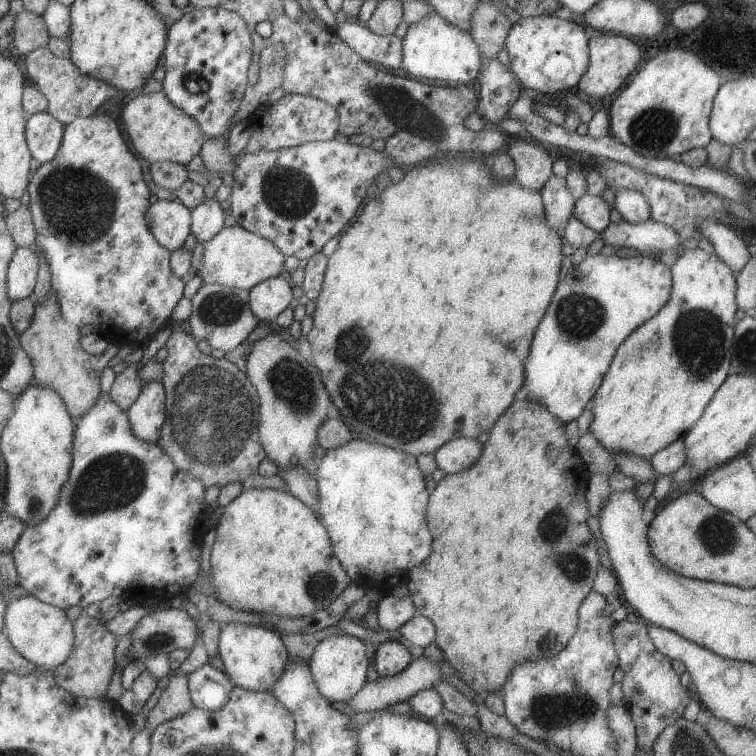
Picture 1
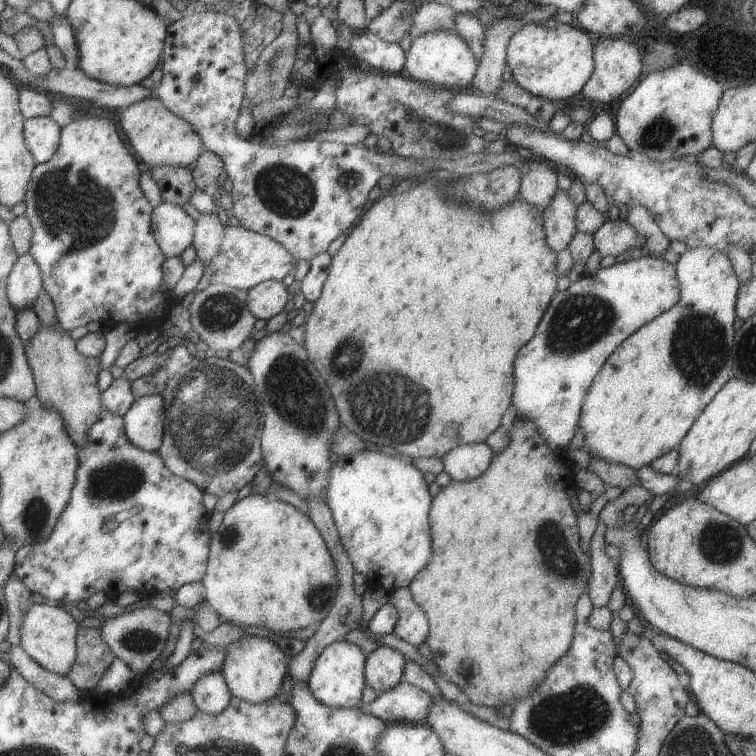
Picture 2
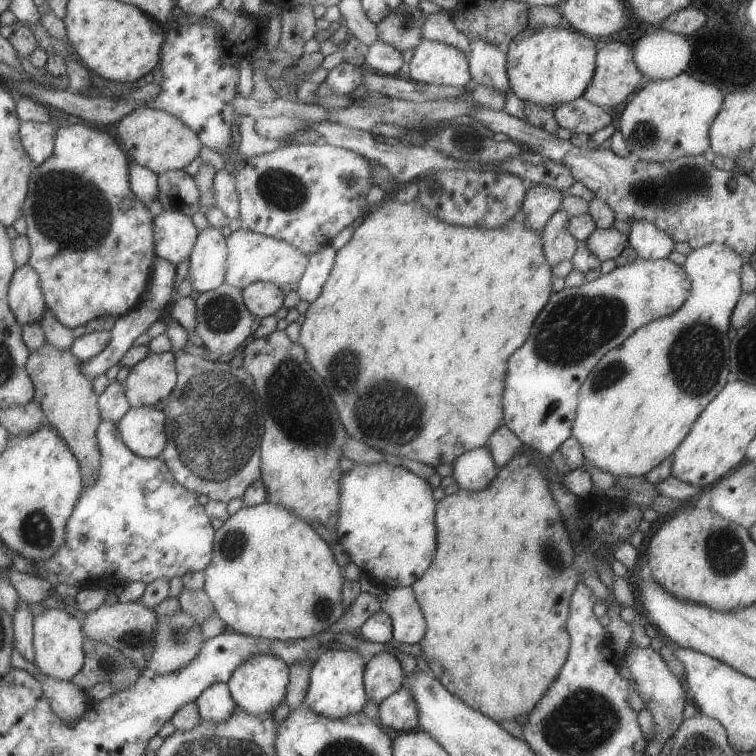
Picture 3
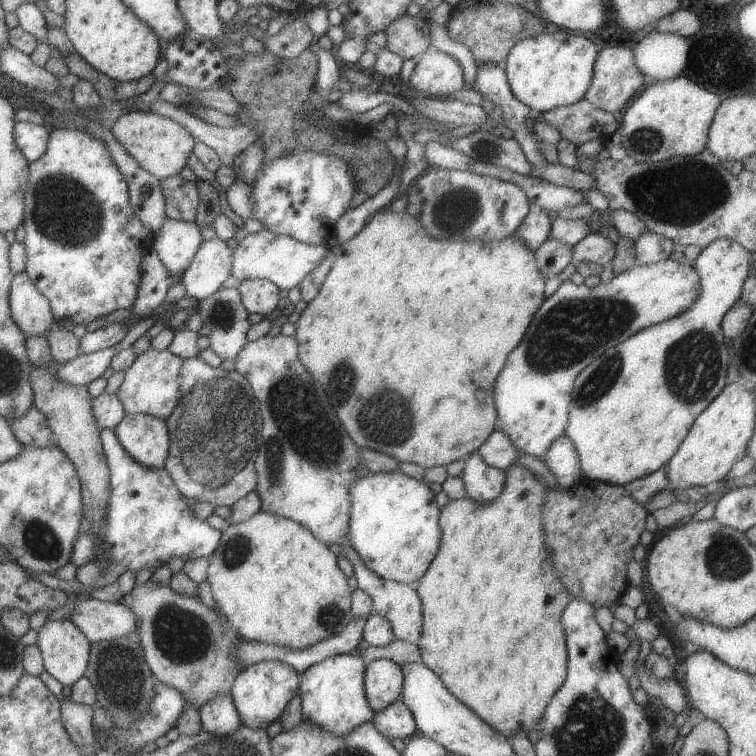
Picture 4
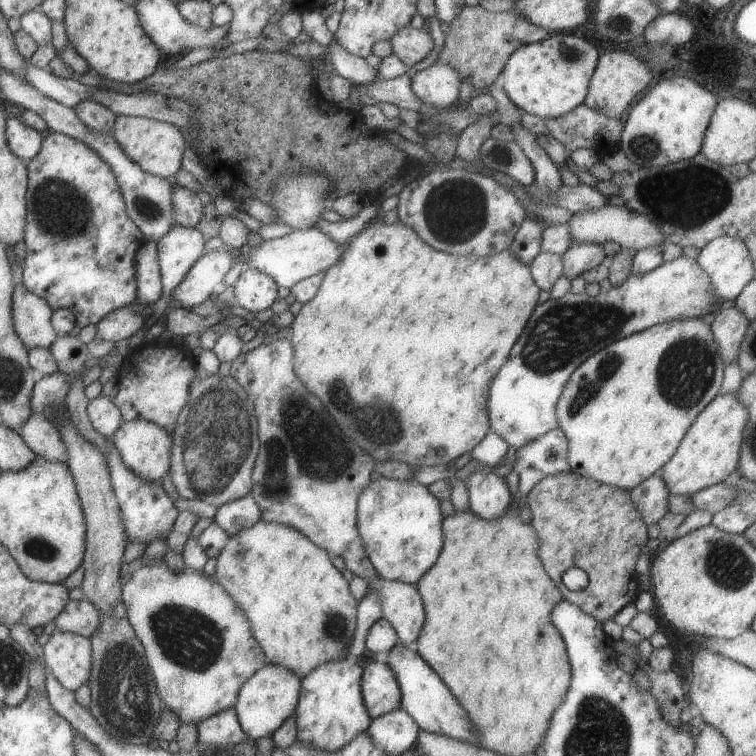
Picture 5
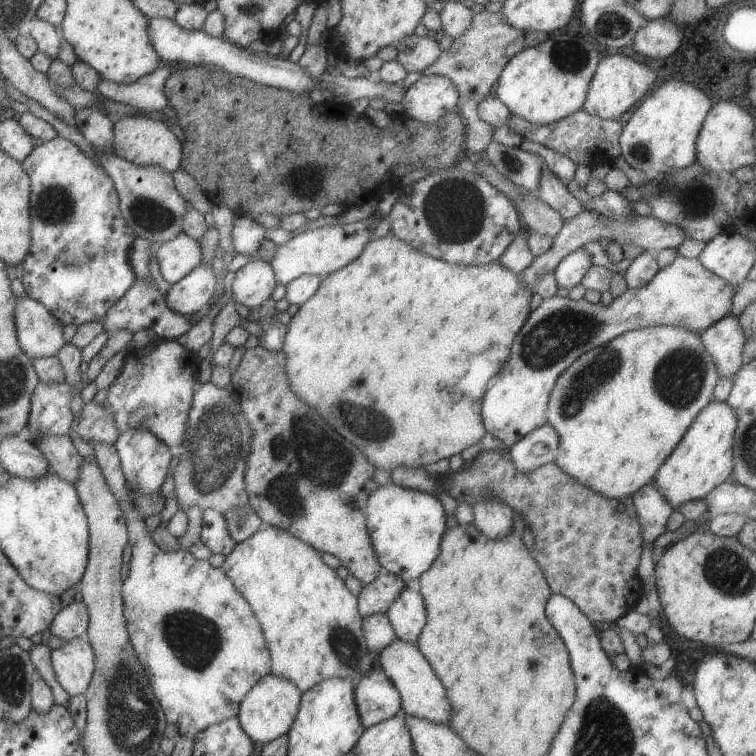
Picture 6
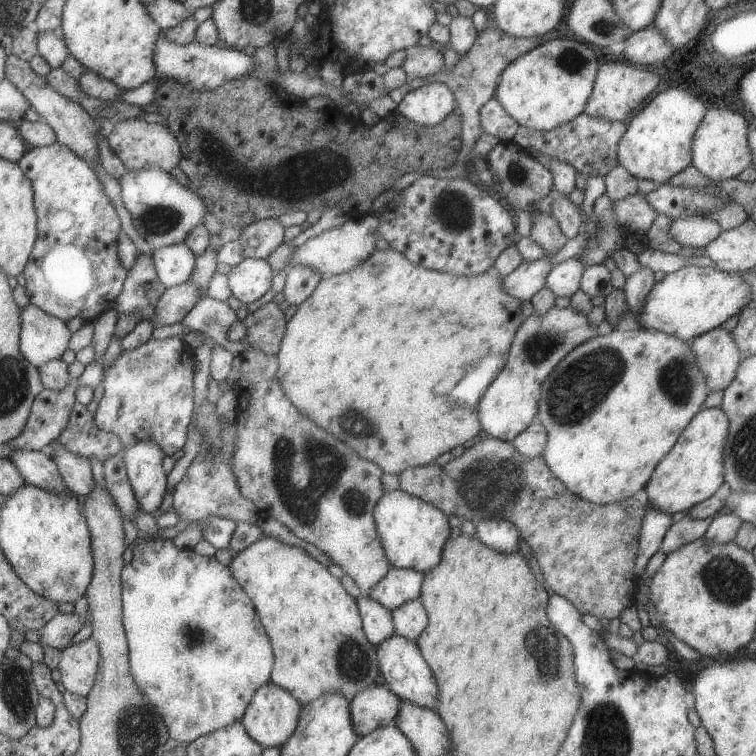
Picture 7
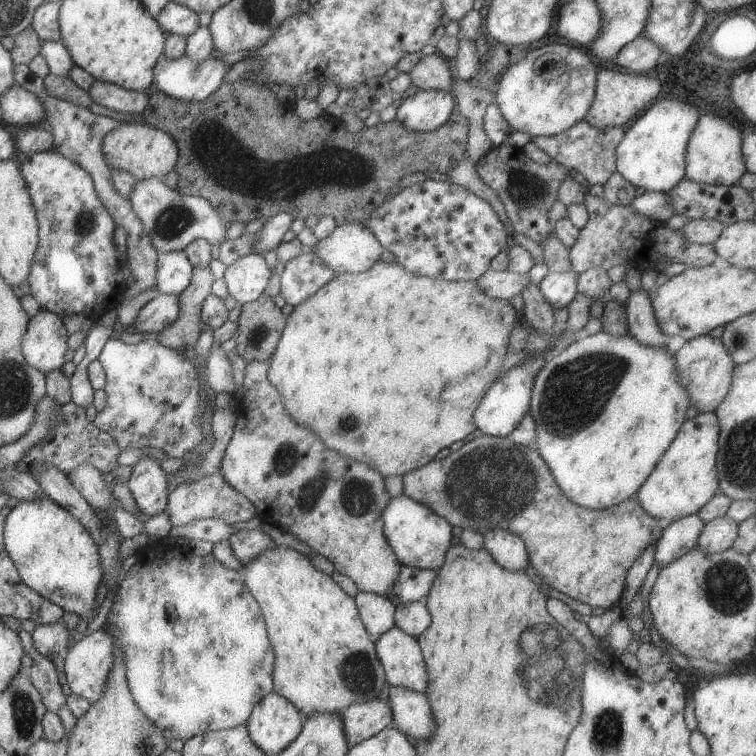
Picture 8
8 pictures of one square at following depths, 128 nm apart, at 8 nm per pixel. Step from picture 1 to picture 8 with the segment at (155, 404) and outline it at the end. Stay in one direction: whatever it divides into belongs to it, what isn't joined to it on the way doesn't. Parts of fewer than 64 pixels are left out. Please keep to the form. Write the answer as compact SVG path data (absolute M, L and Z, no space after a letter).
M149 457L141 458L133 465L131 476L126 480L127 488L137 505L137 510L146 518L165 511L168 501L167 474L160 468L157 461Z

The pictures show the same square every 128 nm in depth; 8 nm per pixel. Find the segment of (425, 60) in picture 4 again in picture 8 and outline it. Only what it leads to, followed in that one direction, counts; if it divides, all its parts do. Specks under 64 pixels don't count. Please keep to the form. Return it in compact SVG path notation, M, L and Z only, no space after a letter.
M419 90L401 101L395 120L413 132L437 130L455 108L454 95L443 90Z

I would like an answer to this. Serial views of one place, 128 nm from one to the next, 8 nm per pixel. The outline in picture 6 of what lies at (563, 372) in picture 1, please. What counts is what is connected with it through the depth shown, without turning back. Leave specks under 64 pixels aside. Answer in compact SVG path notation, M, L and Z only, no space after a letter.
M679 255L669 266L659 270L645 285L637 289L626 288L623 294L613 297L608 306L603 306L599 302L590 304L585 298L575 301L554 295L543 299L540 306L530 312L514 337L508 362L505 362L505 365L499 368L498 374L487 382L487 391L481 400L480 409L486 433L497 438L508 450L529 432L547 424L547 402L557 378L585 352L613 341L613 338L625 332L654 325L685 327L689 332L699 335L711 324L730 314L731 298L735 294L735 289L723 278L703 268L696 258L688 259Z

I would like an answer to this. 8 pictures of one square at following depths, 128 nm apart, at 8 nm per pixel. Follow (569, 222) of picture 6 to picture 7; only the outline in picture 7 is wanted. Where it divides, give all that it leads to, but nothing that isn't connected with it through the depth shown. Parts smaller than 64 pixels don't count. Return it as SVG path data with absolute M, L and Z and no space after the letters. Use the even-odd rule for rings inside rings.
M699 214L671 219L667 234L681 246L705 248L722 232L719 224ZM544 254L539 260L519 263L513 272L498 276L501 288L517 300L529 301L532 294L545 287L546 274L552 269L549 260L551 257Z

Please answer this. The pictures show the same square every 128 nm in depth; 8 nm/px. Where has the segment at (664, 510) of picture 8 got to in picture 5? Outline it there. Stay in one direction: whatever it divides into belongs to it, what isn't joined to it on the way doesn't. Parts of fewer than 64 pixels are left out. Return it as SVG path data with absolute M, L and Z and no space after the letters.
M737 393L715 395L685 431L675 454L659 470L658 475L669 494L691 496L703 488L723 482L735 471L739 460L741 432L747 418L747 410L737 400Z

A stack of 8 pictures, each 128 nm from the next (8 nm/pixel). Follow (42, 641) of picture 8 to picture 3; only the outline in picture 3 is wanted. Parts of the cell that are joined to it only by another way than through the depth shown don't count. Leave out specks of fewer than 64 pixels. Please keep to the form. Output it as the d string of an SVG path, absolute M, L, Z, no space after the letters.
M103 602L96 609L84 613L83 624L80 625L85 637L91 640L107 643L109 646L119 650L125 658L128 658L137 668L143 669L153 652L153 634L155 634L155 613L152 608L144 607L135 603L113 603L111 605Z

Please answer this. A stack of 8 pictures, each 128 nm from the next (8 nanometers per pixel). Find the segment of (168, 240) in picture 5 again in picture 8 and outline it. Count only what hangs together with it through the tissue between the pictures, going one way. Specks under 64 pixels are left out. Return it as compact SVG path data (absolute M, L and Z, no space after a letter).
M183 251L158 253L155 286L160 293L178 296L189 284L191 275L192 266Z

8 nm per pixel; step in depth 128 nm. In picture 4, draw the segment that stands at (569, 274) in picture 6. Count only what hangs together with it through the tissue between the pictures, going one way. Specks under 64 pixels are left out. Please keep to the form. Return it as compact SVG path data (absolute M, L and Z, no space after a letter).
M588 232L571 248L571 263L588 262L605 266L611 262L615 254L615 245L598 232Z

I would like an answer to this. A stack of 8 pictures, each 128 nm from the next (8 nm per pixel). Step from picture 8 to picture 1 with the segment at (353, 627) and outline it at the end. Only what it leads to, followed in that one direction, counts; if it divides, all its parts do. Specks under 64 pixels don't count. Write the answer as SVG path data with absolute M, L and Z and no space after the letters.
M249 488L249 490L242 490L241 494L236 498L233 498L229 504L221 509L221 516L218 518L218 522L213 527L215 531L215 537L211 546L210 555L210 582L214 589L213 600L218 601L233 611L247 611L255 612L259 614L276 615L277 617L303 617L317 610L326 608L347 586L350 586L350 579L343 571L341 564L337 561L337 558L333 555L331 548L331 541L328 532L325 527L319 522L318 517L305 506L302 501L294 498L293 495L285 491L284 489L274 490L263 488Z

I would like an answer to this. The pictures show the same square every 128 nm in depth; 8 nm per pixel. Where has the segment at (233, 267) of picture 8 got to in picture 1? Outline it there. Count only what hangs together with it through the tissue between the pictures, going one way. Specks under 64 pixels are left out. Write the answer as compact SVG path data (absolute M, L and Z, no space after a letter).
M279 275L259 282L248 291L251 313L259 321L273 323L293 299L291 289L289 281Z

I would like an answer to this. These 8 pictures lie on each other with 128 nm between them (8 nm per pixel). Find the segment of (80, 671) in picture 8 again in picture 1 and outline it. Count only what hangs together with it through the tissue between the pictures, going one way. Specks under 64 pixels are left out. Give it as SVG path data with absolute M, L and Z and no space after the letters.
M31 595L7 601L3 631L11 646L41 669L57 668L67 660L73 648L72 622L67 619L63 609L41 602Z

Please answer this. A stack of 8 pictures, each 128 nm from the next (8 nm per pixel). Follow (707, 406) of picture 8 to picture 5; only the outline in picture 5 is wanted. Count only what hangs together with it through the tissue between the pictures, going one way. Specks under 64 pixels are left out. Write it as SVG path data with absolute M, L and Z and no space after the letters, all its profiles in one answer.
M720 306L719 312L709 319L709 330L715 340L717 352L725 364L737 362L739 346L749 321L734 306Z

